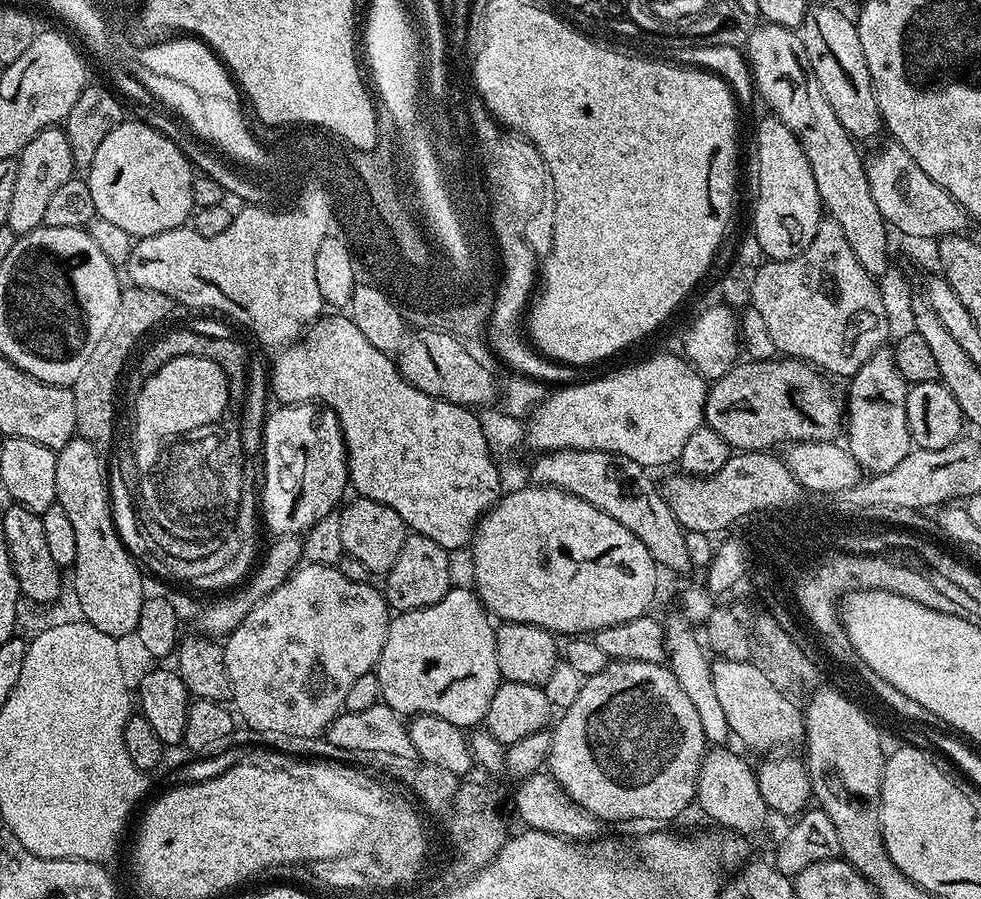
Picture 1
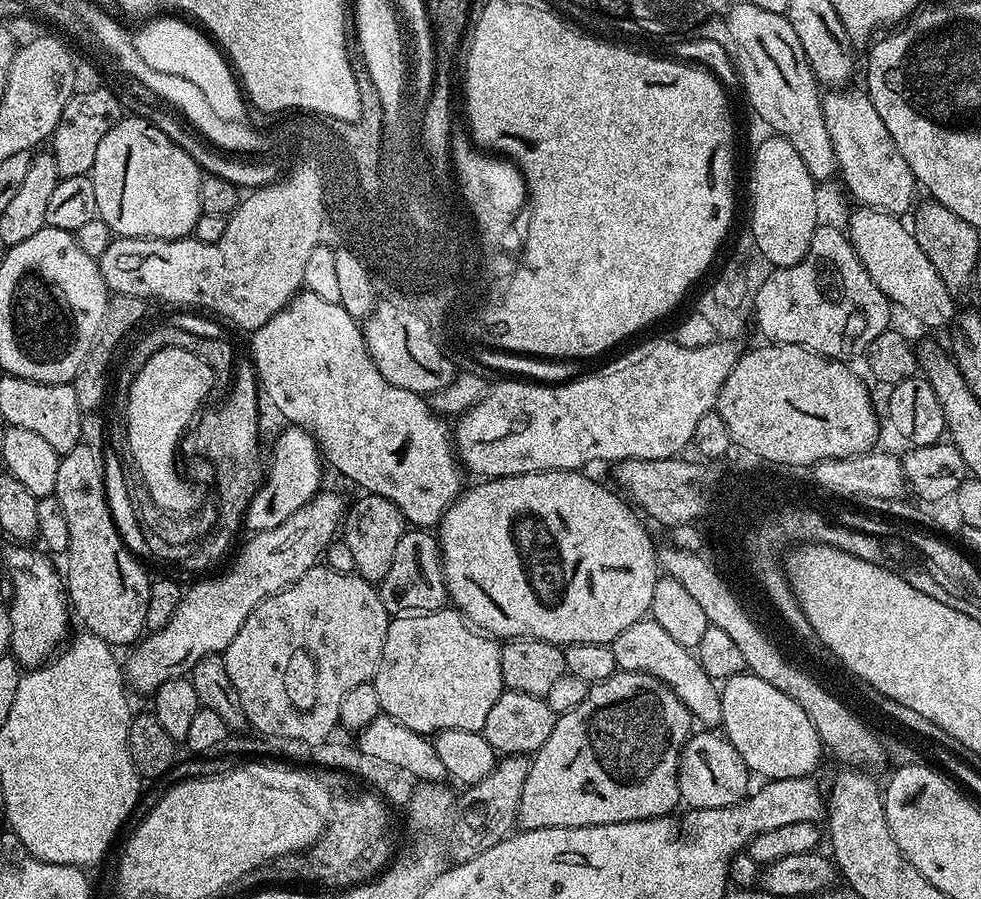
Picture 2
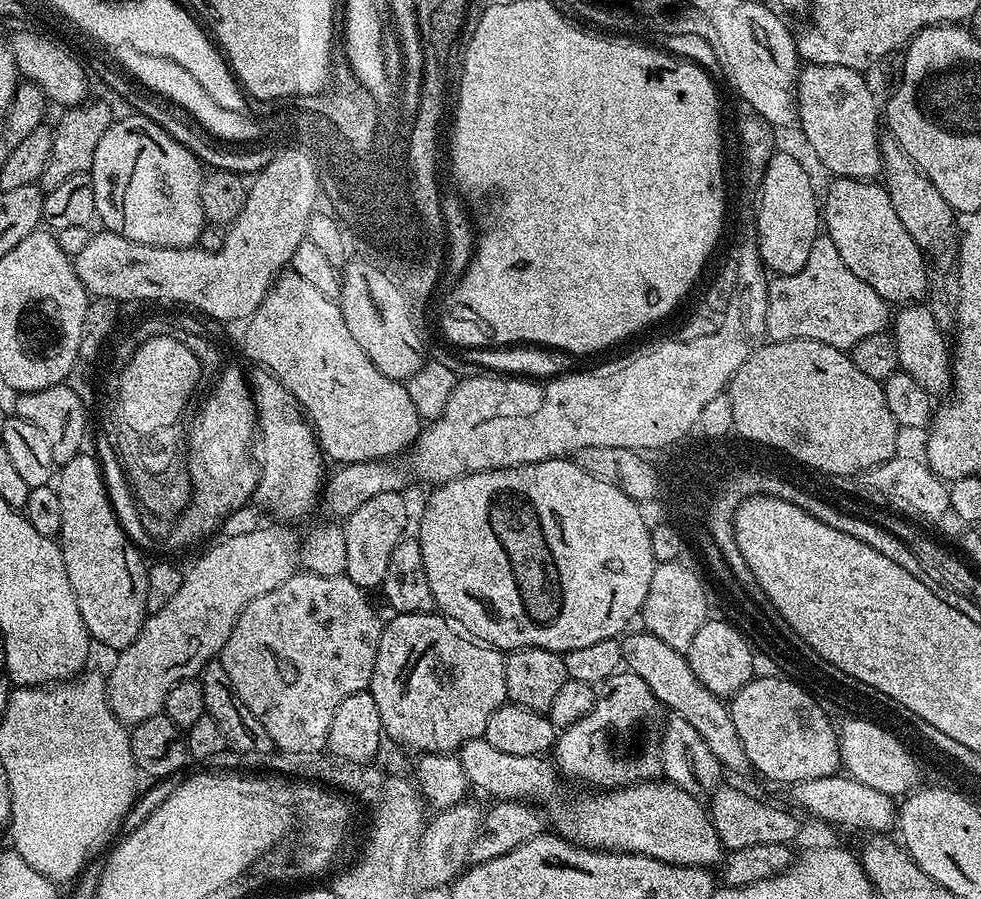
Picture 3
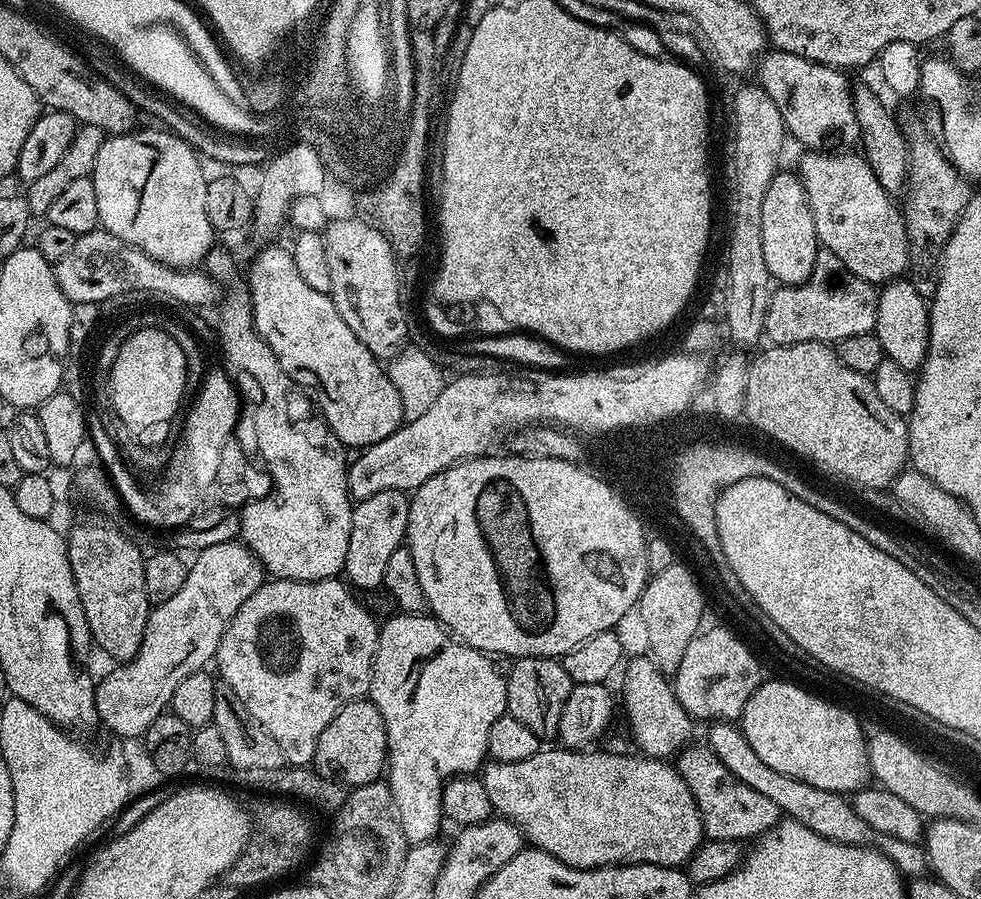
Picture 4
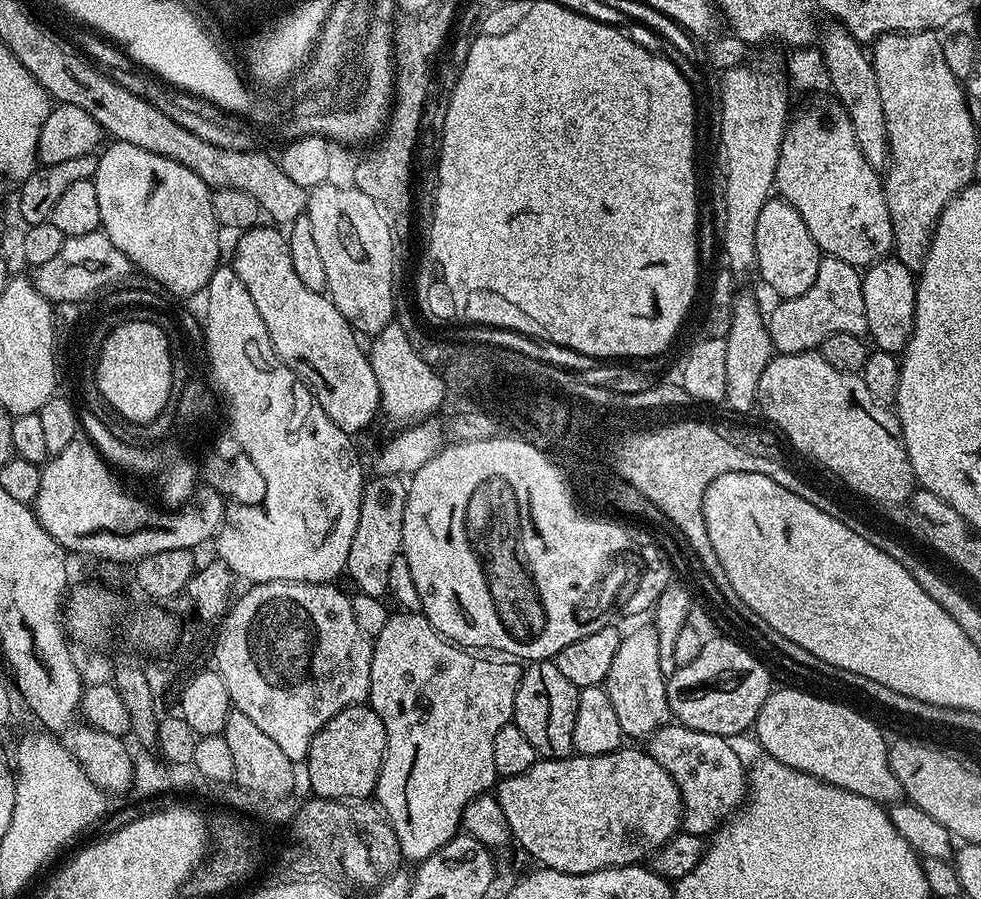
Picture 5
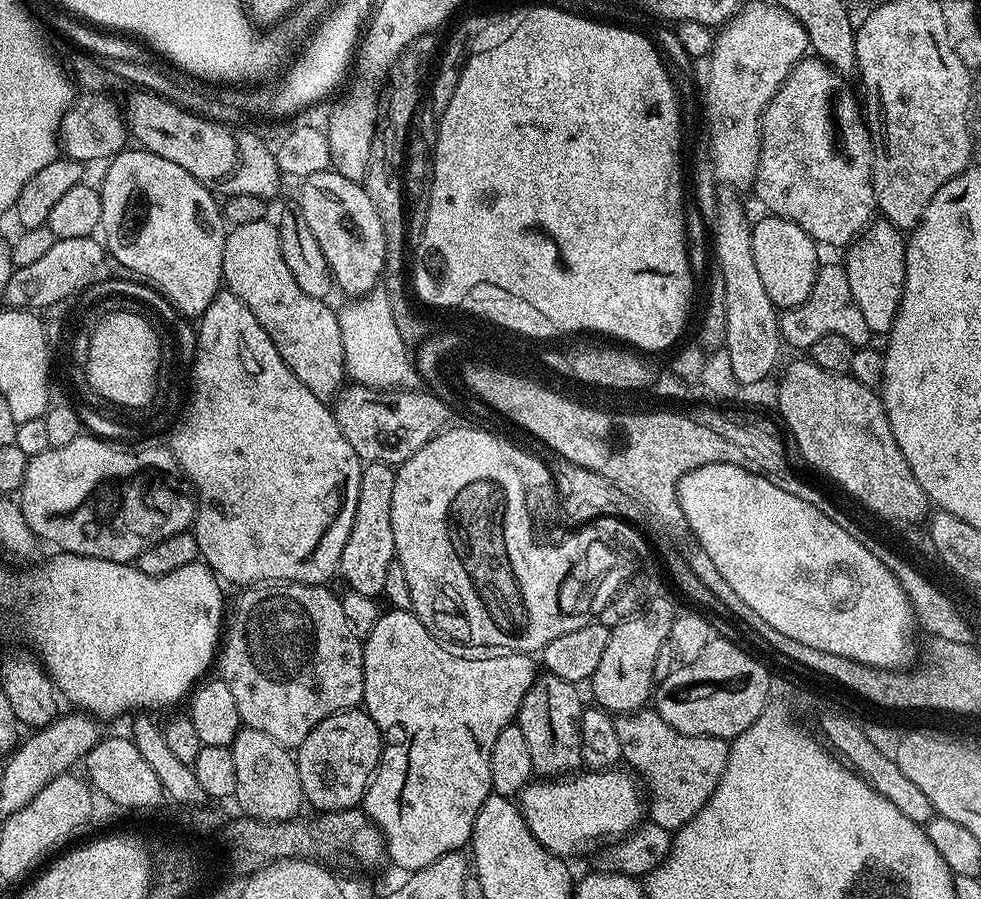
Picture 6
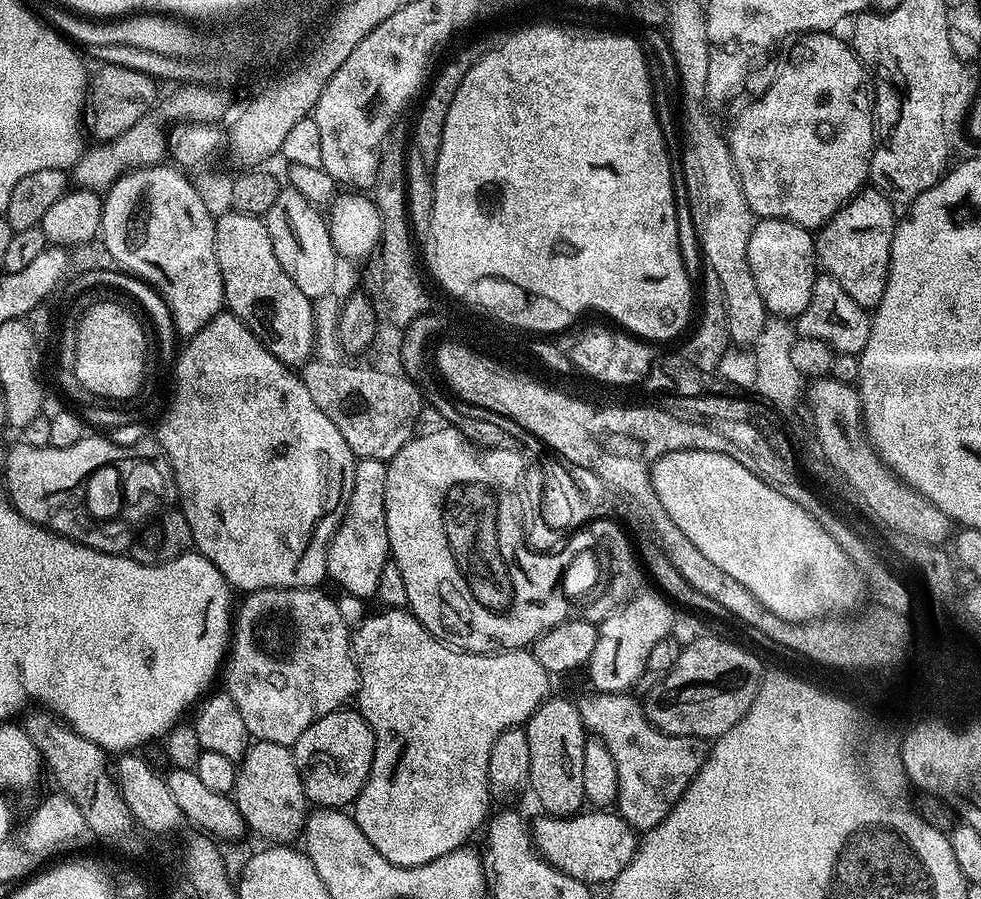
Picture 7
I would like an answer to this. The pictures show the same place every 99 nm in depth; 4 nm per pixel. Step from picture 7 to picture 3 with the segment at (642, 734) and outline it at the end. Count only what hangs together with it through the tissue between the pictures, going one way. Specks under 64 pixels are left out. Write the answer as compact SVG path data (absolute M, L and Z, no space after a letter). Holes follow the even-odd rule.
M721 786L711 793L710 815L712 825L725 849L745 848L746 846L770 846L771 844L791 845L800 836L799 815L791 816L782 808L763 804L740 788Z

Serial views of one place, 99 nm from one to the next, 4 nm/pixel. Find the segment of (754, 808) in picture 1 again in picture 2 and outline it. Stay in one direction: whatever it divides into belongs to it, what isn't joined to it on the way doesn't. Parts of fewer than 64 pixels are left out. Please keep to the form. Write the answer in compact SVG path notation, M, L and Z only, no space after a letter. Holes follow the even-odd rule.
M700 730L695 734L689 736L688 740L684 744L684 749L682 750L682 754L680 755L680 765L678 766L678 786L680 787L680 799L683 803L687 805L689 809L694 808L717 808L718 806L730 806L731 804L737 804L738 801L743 800L745 796L749 795L750 787L748 788L748 779L750 779L750 773L748 767L746 766L746 762L742 762L742 754L738 754L738 750L734 750L734 746L728 739L726 739L723 735L717 734L715 736L715 731L712 730Z

